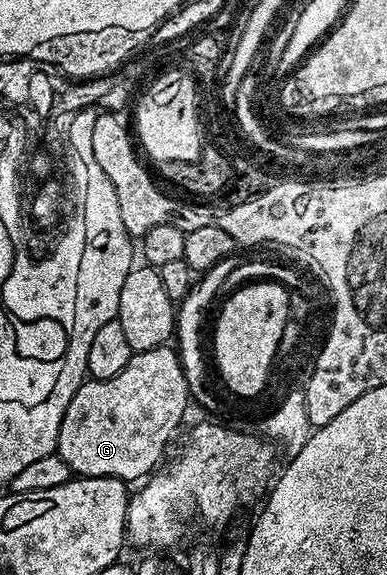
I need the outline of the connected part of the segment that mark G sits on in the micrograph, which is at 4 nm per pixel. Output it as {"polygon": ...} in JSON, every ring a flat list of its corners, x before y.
{"polygon":[[168,345,137,351,118,377,89,378,72,395,62,417,56,451,80,477,143,480,157,470,172,434,188,411,188,403,179,354]]}

